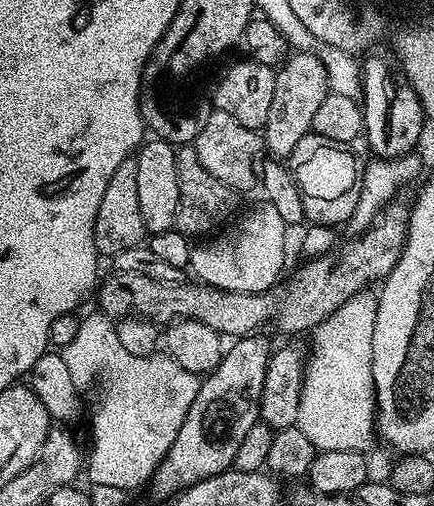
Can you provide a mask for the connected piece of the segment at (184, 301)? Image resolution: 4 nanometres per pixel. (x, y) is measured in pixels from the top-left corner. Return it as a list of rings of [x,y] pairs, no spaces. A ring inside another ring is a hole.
[[[396,199],[390,205],[386,205],[383,212],[375,218],[375,222],[363,233],[358,234],[343,250],[338,250],[339,258],[335,255],[319,255],[308,263],[307,267],[300,271],[296,277],[291,277],[287,282],[279,281],[266,289],[265,292],[227,292],[224,289],[213,288],[195,281],[184,281],[181,284],[169,284],[167,281],[149,279],[148,276],[133,275],[132,273],[116,272],[114,276],[100,284],[98,293],[100,310],[113,319],[121,319],[134,313],[144,320],[158,325],[168,325],[174,321],[185,318],[205,323],[206,326],[217,330],[220,336],[238,339],[250,336],[258,332],[259,327],[273,321],[285,333],[303,333],[314,331],[320,323],[333,311],[337,311],[353,295],[364,292],[374,283],[382,282],[384,277],[397,267],[397,263],[403,254],[403,247],[407,244],[407,231],[405,228],[405,205],[402,200]]]

